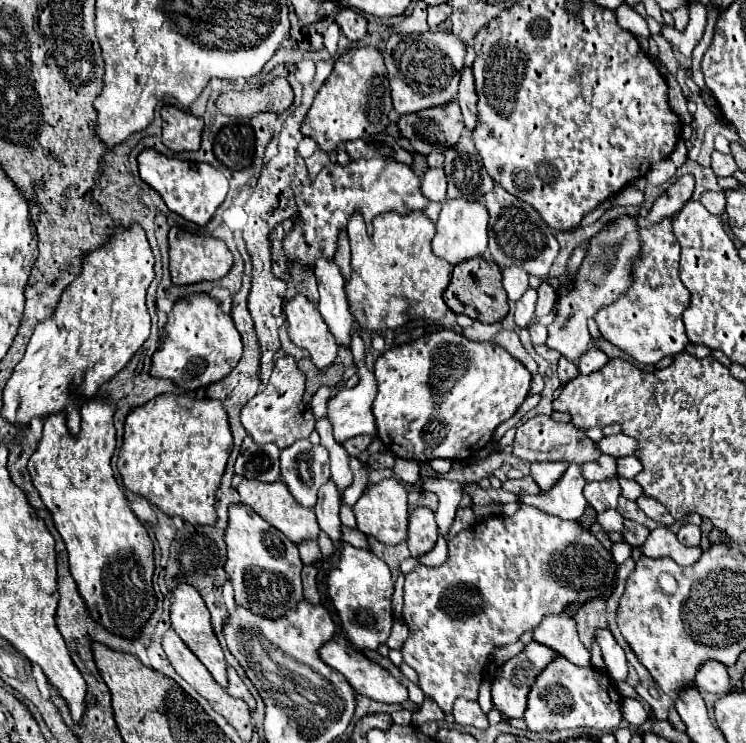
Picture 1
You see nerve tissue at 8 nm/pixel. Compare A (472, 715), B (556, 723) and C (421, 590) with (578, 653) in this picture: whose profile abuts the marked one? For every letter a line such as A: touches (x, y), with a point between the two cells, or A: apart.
A: apart
B: touches (573, 662)
C: touches (553, 613)

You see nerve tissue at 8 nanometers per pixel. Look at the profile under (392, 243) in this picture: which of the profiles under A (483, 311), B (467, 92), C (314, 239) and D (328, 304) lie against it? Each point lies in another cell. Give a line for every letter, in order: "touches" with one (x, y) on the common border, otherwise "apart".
A: touches (446, 288)
B: apart
C: touches (375, 217)
D: touches (348, 306)

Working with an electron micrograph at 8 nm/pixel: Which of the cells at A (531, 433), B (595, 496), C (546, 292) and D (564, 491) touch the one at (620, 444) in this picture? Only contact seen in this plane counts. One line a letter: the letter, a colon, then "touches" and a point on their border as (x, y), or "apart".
A: touches (599, 448)
B: apart
C: apart
D: apart

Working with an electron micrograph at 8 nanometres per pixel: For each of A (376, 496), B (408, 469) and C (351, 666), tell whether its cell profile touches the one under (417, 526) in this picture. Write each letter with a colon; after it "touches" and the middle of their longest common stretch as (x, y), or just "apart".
A: touches (406, 528)
B: apart
C: apart

